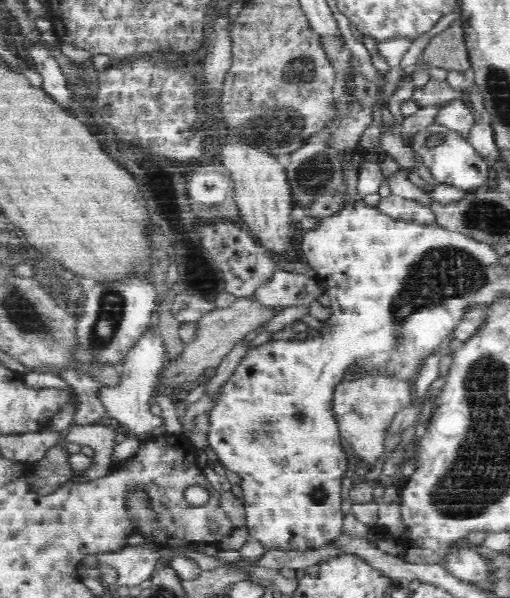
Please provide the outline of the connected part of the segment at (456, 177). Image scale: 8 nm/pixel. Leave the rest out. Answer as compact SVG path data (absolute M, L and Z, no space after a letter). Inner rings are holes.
M437 119L417 129L409 145L417 152L425 169L439 184L449 184L461 190L470 191L485 186L489 181L489 163L485 160L485 156L460 131L448 128ZM433 133L443 133L443 142L431 149L431 147L425 147L425 141Z

